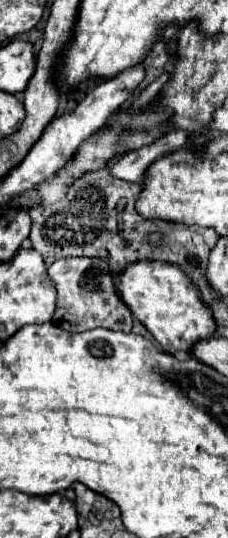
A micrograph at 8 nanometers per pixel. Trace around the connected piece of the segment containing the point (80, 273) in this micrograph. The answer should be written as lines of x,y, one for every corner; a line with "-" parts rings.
60,258
48,268
50,278
58,290
58,306
52,322
70,332
90,328
108,328
132,332
132,312
126,308
114,286
114,274
108,262
100,258

